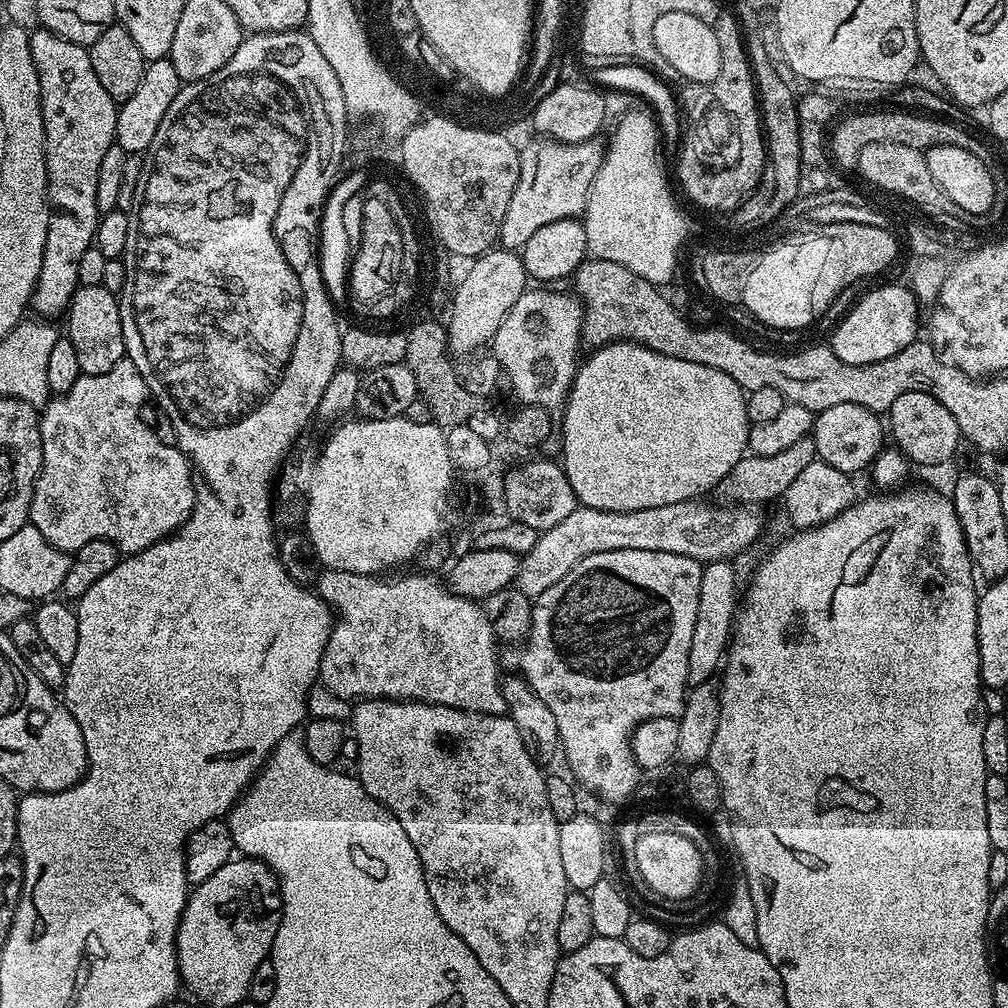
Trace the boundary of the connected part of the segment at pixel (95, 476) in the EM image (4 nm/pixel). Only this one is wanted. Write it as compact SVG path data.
M125 358L106 374L81 374L68 392L44 405L39 413L44 465L36 479L28 518L50 546L75 554L86 542L110 540L121 553L131 554L154 546L188 521L196 501L192 466L179 447L163 445L153 425L140 417L149 396L138 366Z

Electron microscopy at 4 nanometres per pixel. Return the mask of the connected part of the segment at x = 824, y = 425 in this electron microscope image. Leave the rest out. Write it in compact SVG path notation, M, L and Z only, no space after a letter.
M842 402L838 406L830 406L830 410L816 413L816 424L810 433L816 455L830 466L849 474L857 474L871 469L876 457L886 448L886 424L877 413L866 410L866 406L858 406L854 402Z

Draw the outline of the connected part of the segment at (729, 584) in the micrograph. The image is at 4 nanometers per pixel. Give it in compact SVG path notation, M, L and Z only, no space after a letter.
M710 560L703 565L704 573L702 574L702 582L698 586L698 618L694 618L694 635L690 637L690 662L688 663L688 683L695 686L709 683L713 679L711 677L717 675L718 669L721 667L722 661L725 659L728 651L728 645L734 636L734 625L736 623L736 613L738 611L738 600L736 604L736 568L732 560Z

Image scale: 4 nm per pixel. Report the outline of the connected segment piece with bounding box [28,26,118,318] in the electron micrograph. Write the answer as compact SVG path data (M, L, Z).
M37 27L29 35L30 58L34 58L34 66L38 70L38 86L40 87L40 113L44 123L44 157L46 158L46 174L48 175L48 191L46 203L50 209L48 229L46 230L45 250L42 254L42 268L38 274L36 288L32 291L30 305L33 313L44 318L56 318L65 311L72 295L80 283L78 266L82 254L94 244L96 227L102 213L96 205L98 194L98 166L105 156L106 150L116 143L117 101L106 94L102 82L98 82L98 74L94 74L94 66L90 66L90 54L83 44L75 44L50 29Z

